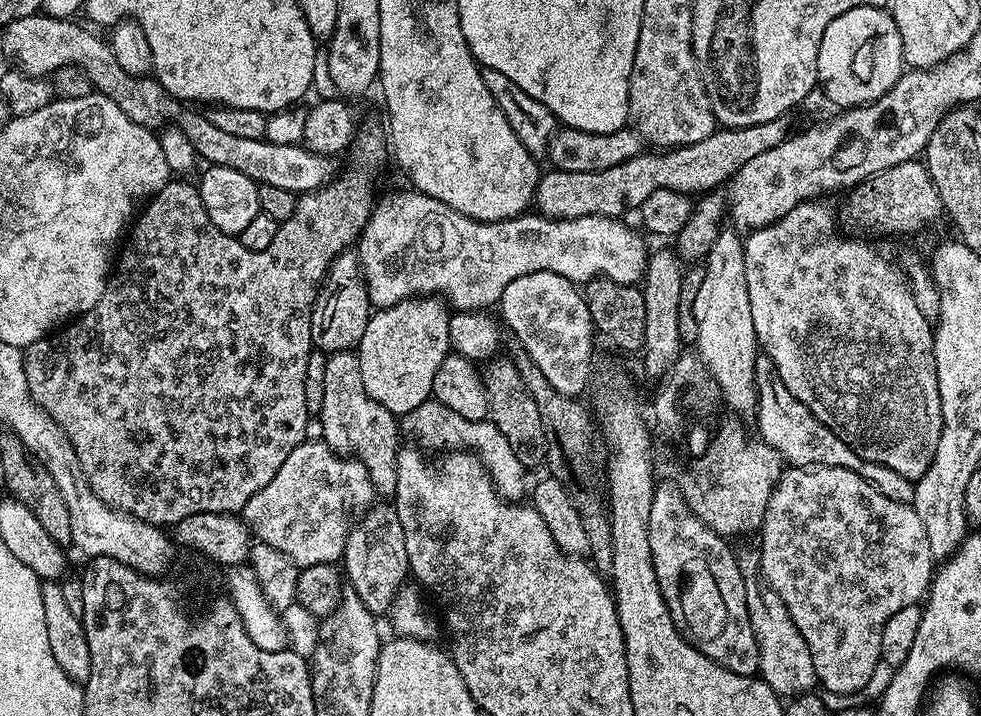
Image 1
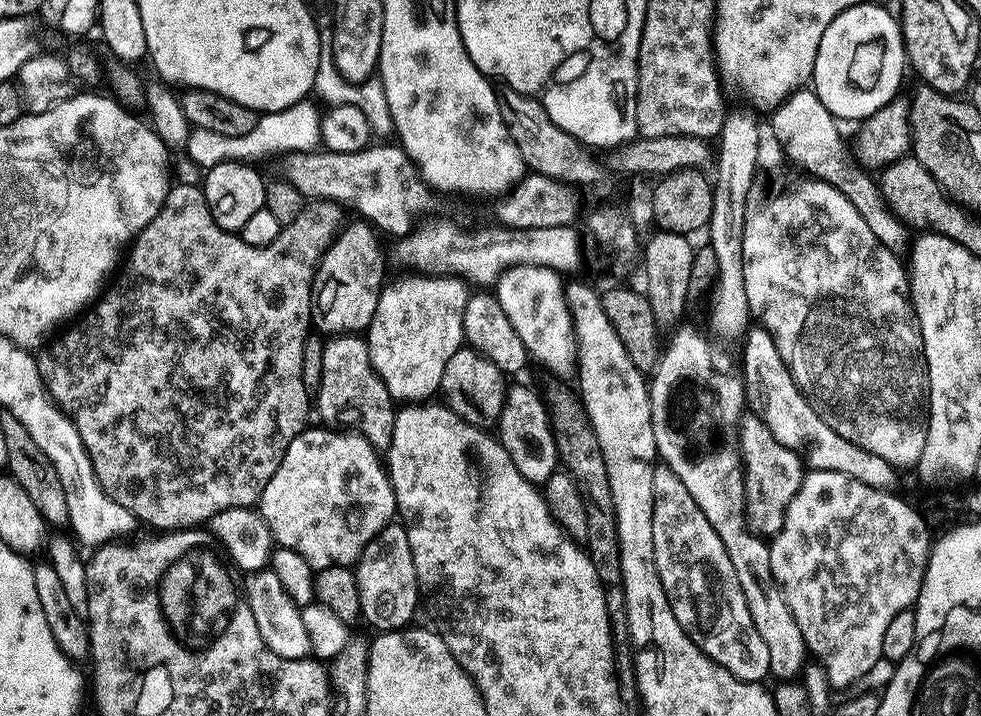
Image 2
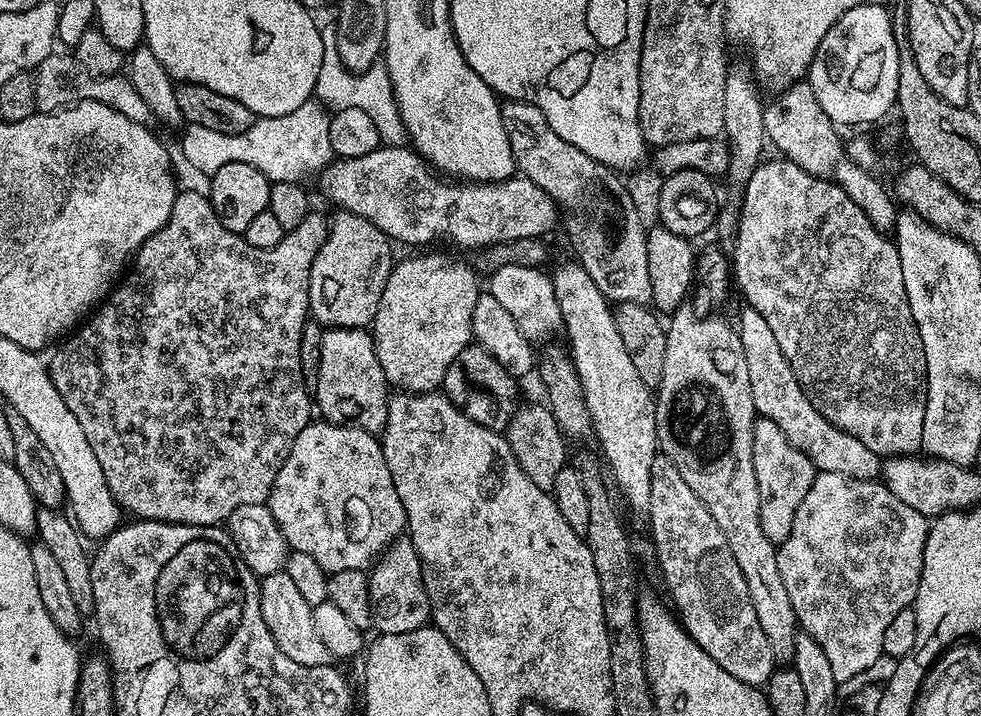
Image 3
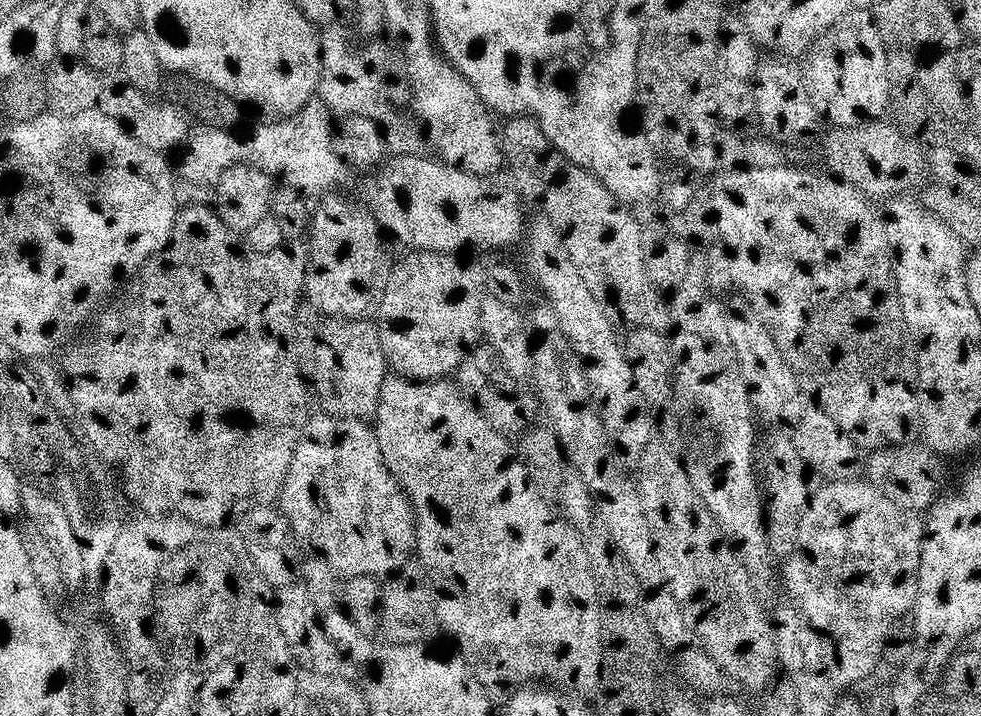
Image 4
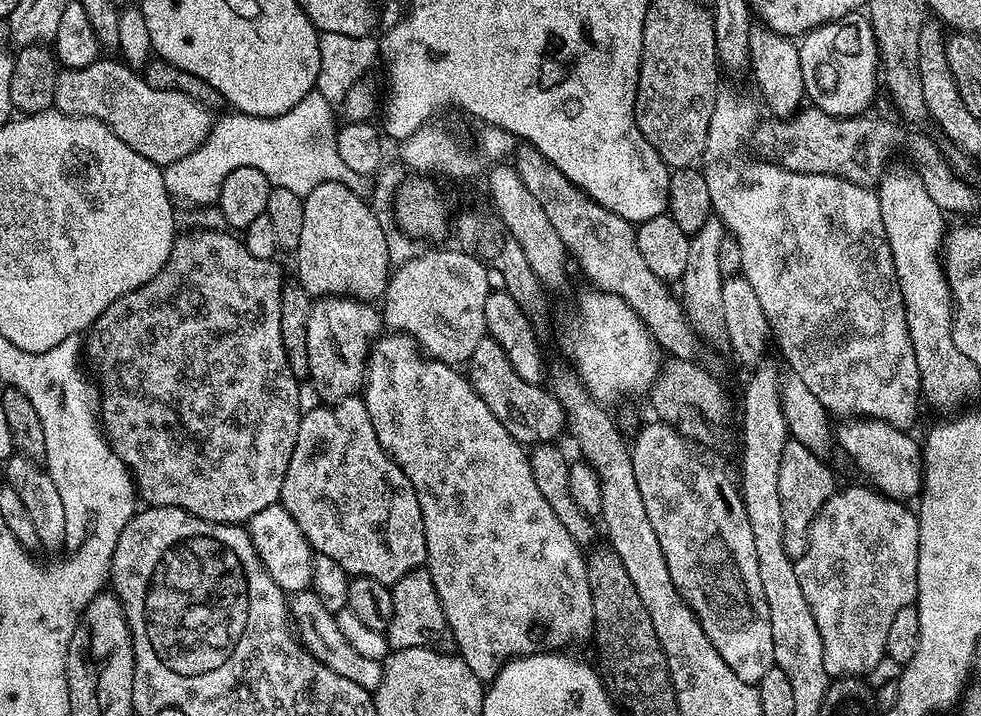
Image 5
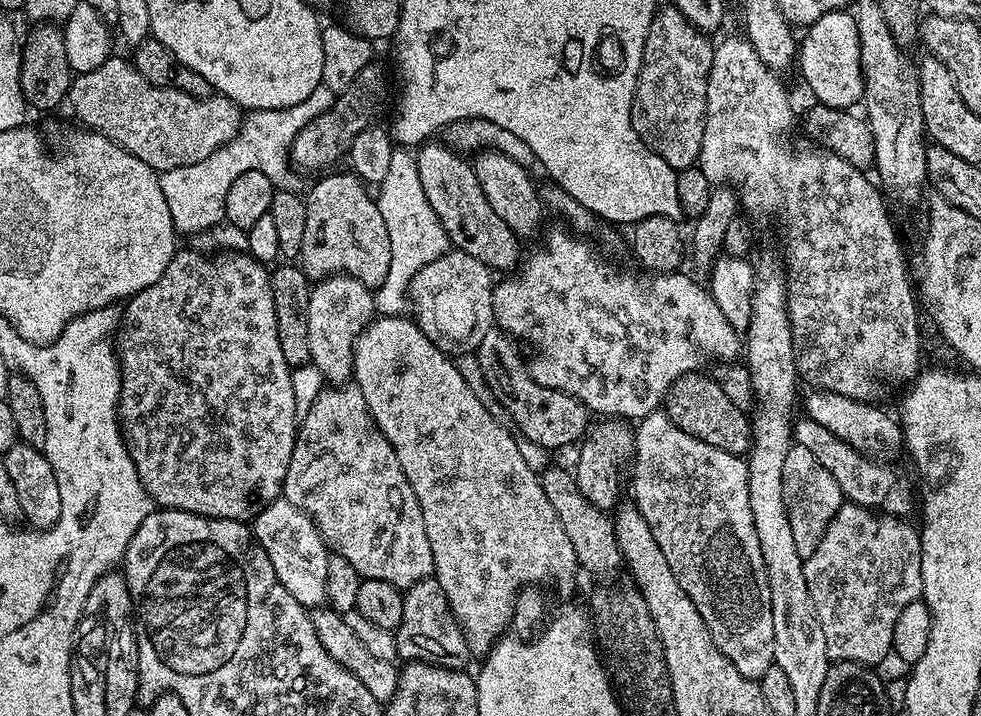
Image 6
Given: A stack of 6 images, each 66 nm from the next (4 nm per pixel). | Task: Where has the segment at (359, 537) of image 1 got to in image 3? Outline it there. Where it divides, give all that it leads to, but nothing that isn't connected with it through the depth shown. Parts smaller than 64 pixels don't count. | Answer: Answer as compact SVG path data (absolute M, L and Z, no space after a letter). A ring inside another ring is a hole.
M401 534L384 549L368 572L368 589L372 603L372 623L380 634L406 634L425 627L430 620L428 596L424 592L422 566L414 542Z

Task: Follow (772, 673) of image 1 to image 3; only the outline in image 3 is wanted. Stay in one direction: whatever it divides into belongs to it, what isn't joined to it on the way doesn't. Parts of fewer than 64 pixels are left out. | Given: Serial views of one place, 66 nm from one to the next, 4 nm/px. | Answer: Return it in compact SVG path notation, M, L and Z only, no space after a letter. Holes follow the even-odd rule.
M736 364L736 372L732 372L732 376L724 376L720 384L724 384L720 392L724 392L724 404L728 404L728 412L732 412L732 428L736 428L736 432L732 432L732 456L728 456L724 464L696 464L696 468L684 468L682 478L686 478L686 486L698 494L706 510L710 510L714 522L718 522L718 530L722 530L726 546L730 546L730 554L734 554L734 562L738 562L738 570L742 570L746 578L746 590L750 590L750 602L754 602L758 626L762 626L766 642L770 642L773 661L788 662L796 652L798 625L794 606L790 606L790 594L786 594L782 574L778 574L777 545L772 544L762 532L759 520L759 490L751 444L752 427L758 413L750 394L747 365L740 368L740 364Z

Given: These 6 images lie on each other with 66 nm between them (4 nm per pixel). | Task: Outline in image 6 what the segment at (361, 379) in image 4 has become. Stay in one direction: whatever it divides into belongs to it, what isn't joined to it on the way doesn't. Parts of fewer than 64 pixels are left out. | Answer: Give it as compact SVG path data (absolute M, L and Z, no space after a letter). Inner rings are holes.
M327 276L311 285L308 304L309 358L311 364L332 386L343 386L353 379L356 340L377 315L373 289L353 276Z

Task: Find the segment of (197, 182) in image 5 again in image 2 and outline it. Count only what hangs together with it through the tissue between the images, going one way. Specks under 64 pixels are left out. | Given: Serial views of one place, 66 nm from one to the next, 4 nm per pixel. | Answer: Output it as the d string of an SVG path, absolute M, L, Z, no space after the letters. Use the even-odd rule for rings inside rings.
M305 98L300 100L294 106L290 106L286 110L278 110L277 112L263 113L257 119L254 130L250 134L242 134L242 138L226 138L222 134L214 134L214 130L202 130L201 128L193 128L188 135L188 146L186 155L196 164L201 164L201 169L207 170L221 164L224 160L238 160L244 162L258 162L262 156L278 156L290 152L315 152L321 147L320 143L320 118L322 115L321 109L316 109L311 104L311 99Z

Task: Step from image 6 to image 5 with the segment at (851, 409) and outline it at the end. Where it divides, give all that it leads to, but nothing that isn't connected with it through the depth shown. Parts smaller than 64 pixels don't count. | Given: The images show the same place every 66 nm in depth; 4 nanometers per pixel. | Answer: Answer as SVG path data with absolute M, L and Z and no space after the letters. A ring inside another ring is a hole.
M852 418L834 428L834 440L840 448L869 476L871 487L892 500L912 502L919 497L924 482L924 452L919 439L908 436L903 428L895 428L881 420Z

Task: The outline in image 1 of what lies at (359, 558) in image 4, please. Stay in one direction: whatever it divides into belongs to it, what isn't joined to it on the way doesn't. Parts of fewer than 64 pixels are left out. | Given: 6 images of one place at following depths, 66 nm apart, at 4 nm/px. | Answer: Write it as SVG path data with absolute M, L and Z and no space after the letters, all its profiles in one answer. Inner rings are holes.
M305 439L286 454L278 474L246 502L242 513L244 523L263 547L281 552L285 560L293 560L299 569L336 564L343 557L354 517L378 496L360 460L342 456L319 439L312 439Z

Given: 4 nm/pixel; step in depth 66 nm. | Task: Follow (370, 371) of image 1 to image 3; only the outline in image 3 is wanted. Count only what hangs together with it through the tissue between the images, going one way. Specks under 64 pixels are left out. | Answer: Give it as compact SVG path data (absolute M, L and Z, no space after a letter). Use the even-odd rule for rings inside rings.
M428 256L425 260L404 260L401 264L399 261L393 267L390 278L386 282L386 290L382 290L382 302L378 302L378 314L372 319L370 325L372 341L378 354L378 362L382 362L382 370L393 389L403 390L404 392L435 392L443 385L446 370L450 370L450 362L454 362L454 358L458 358L458 354L462 354L462 350L473 343L472 314L474 302L478 300L481 294L482 288L476 285L475 274L464 264L448 264L448 260L444 256Z

